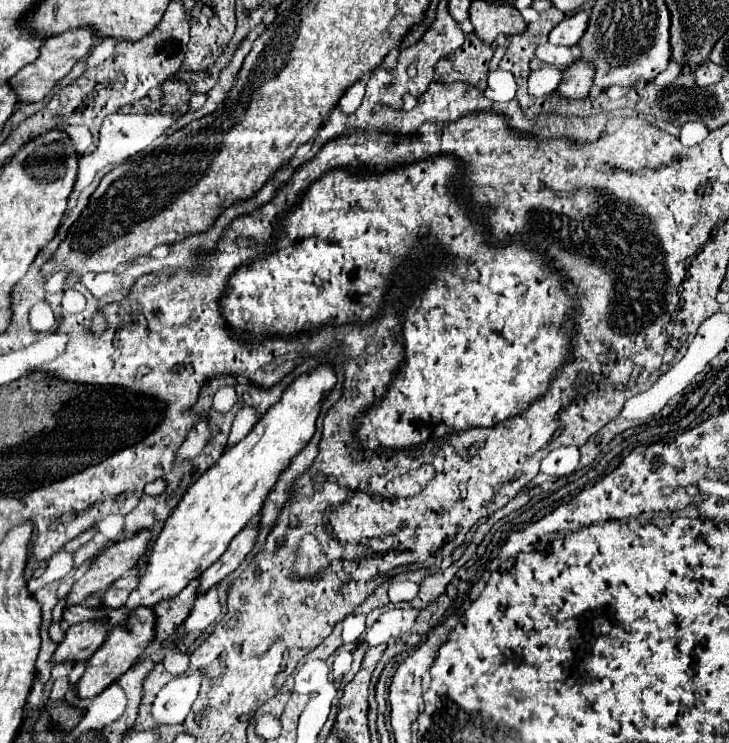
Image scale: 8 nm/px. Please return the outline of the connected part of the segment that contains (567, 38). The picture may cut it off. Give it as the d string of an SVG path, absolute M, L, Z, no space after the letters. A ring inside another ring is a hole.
M579 11L573 17L567 17L549 33L549 43L567 45L567 47L577 45L579 39L583 37L583 31L587 31L587 23L589 23L587 11Z

